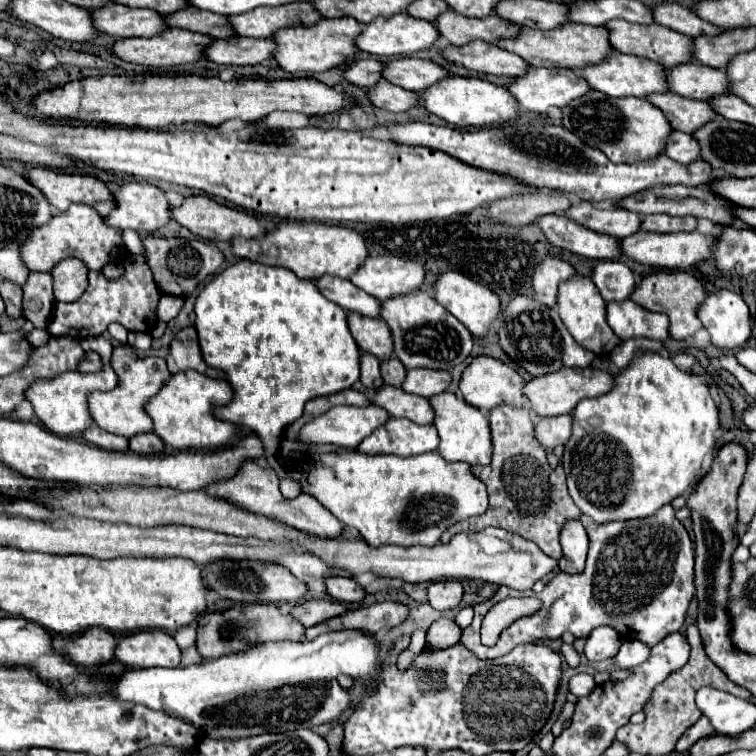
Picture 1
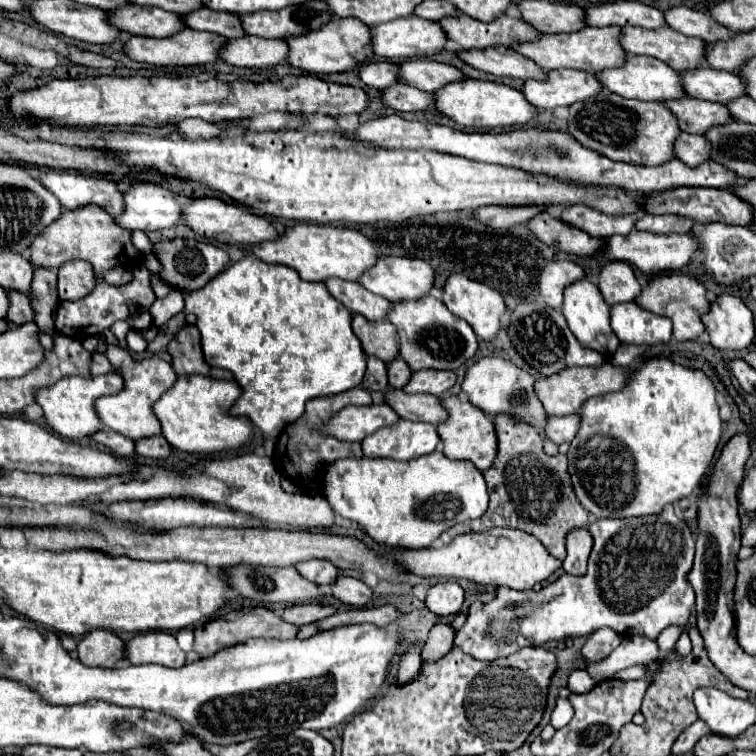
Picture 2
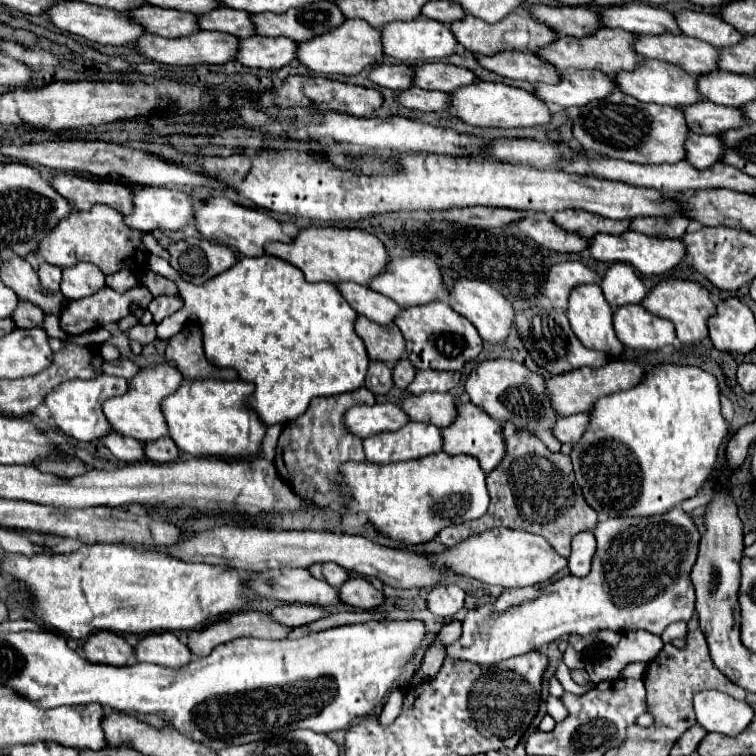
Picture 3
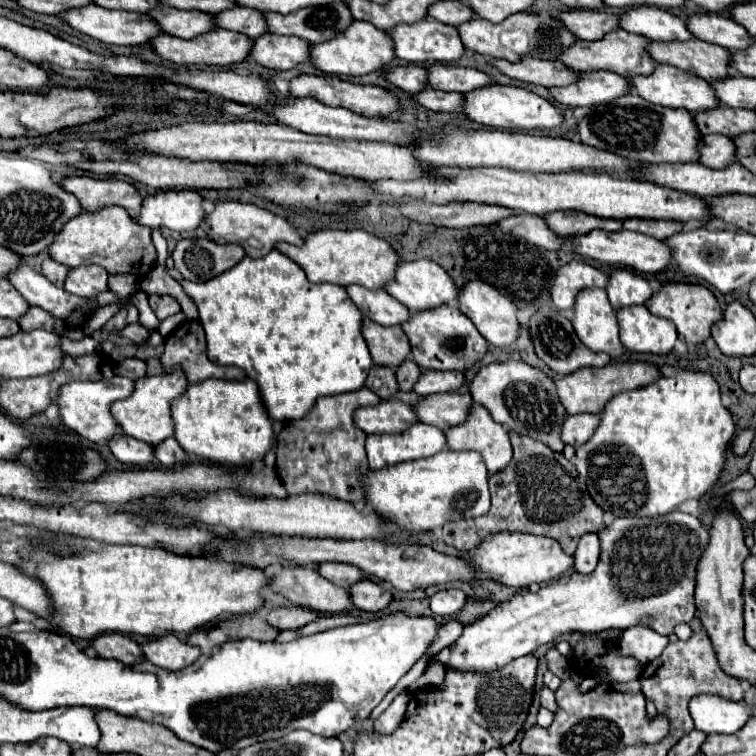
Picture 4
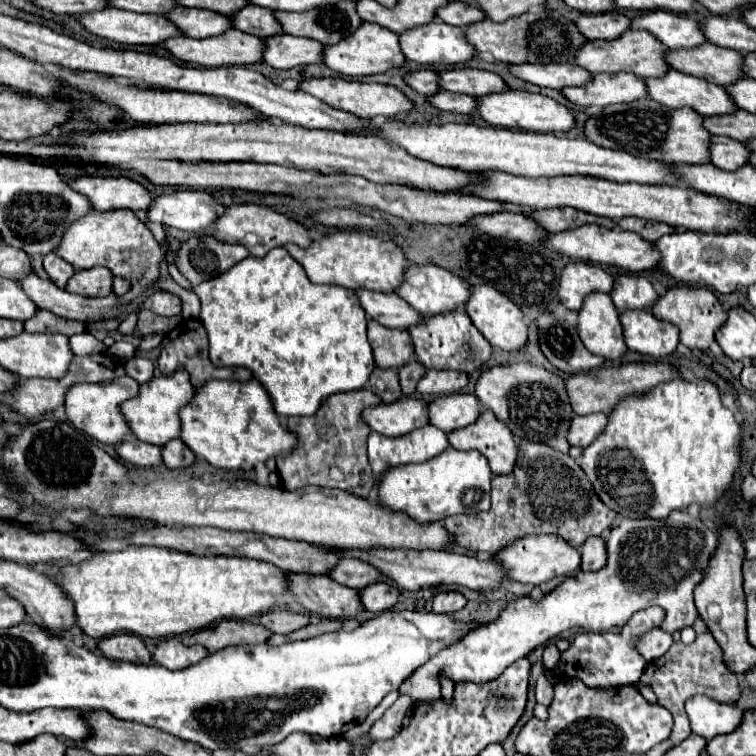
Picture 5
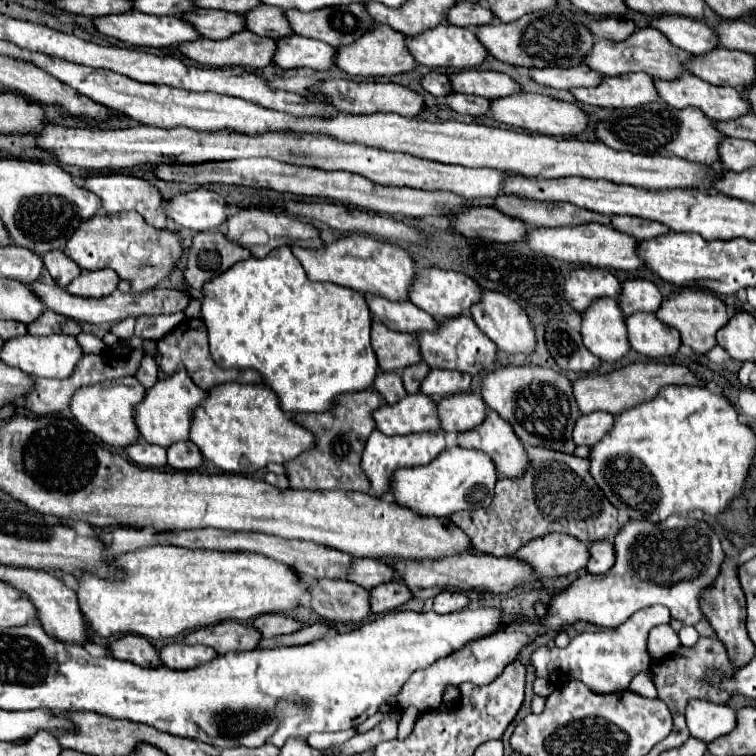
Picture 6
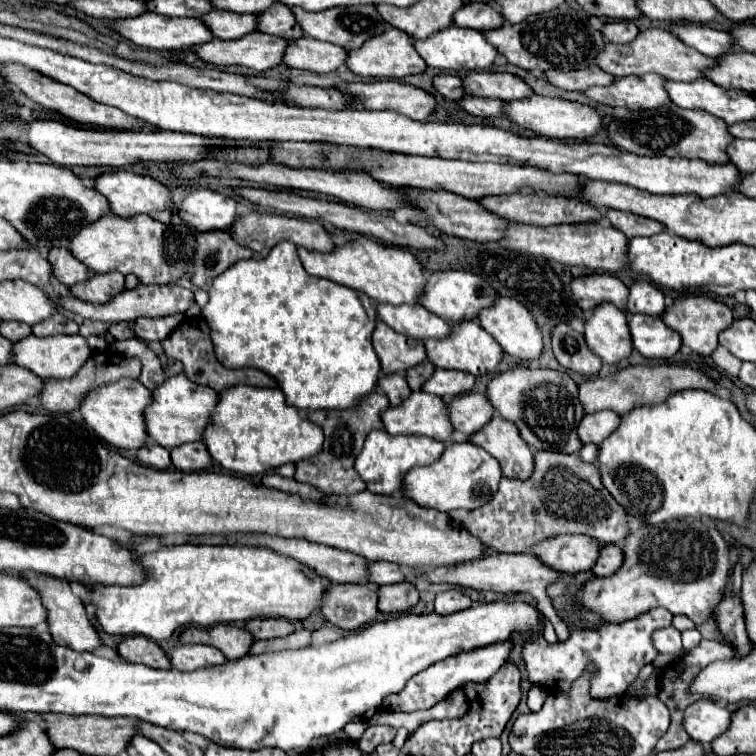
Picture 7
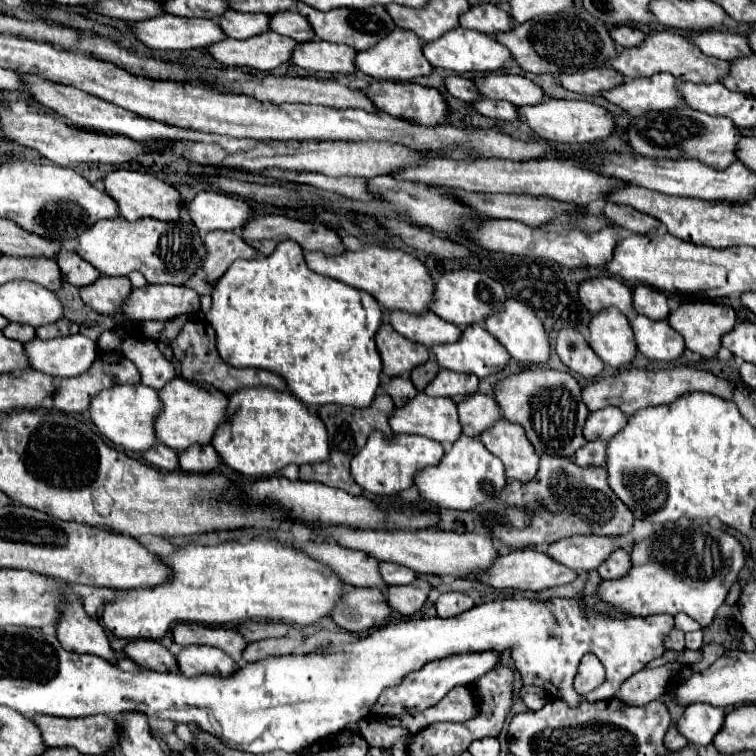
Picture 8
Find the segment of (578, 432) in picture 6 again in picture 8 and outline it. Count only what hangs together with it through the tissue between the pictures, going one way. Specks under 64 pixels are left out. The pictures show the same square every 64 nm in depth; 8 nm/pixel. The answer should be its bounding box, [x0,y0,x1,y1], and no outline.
[584,408,626,440]

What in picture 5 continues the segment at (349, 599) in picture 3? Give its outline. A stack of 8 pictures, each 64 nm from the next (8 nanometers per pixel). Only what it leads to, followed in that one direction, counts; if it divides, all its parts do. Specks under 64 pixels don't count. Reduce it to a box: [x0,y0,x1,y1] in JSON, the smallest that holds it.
[360,582,400,614]

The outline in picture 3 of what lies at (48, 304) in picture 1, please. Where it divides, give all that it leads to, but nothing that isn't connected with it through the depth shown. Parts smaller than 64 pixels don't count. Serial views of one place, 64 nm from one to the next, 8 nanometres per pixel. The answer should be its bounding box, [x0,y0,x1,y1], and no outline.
[38,264,66,340]

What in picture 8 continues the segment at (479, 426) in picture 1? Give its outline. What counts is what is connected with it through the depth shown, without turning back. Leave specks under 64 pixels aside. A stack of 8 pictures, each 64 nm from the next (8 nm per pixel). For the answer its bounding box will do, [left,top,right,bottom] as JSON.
[480,420,540,482]

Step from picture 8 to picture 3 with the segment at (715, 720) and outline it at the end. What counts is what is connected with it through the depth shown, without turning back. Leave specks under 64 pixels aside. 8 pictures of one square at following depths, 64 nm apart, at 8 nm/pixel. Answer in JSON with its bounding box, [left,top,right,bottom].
[694,690,754,736]

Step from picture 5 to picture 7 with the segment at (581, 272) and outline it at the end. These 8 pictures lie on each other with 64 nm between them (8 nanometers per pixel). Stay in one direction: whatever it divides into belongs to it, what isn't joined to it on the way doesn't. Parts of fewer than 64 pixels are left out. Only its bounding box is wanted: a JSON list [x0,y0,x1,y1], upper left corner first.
[570,274,628,312]

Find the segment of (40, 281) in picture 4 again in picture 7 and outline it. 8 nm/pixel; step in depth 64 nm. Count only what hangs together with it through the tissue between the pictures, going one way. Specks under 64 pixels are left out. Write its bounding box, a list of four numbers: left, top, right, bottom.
[52,284,194,322]

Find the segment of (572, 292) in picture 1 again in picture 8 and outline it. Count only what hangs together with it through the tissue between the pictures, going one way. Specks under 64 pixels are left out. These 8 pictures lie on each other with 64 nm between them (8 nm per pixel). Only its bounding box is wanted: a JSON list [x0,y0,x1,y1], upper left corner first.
[588,308,636,368]

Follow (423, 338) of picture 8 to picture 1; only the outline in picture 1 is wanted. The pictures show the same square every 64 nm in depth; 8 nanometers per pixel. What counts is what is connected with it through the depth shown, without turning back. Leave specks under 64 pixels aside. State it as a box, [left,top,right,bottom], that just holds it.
[314,276,380,318]

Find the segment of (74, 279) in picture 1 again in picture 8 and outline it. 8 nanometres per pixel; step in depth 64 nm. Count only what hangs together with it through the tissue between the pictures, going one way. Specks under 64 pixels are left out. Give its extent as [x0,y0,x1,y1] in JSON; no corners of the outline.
[80,276,130,318]

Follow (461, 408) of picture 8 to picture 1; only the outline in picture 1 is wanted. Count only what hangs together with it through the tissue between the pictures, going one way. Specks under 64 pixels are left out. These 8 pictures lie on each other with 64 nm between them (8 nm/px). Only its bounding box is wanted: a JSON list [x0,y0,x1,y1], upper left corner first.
[372,384,434,424]

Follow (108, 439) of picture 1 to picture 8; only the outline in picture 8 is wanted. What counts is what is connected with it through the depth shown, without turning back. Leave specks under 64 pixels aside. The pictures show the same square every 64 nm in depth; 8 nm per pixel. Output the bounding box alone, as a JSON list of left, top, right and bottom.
[144,444,180,472]

